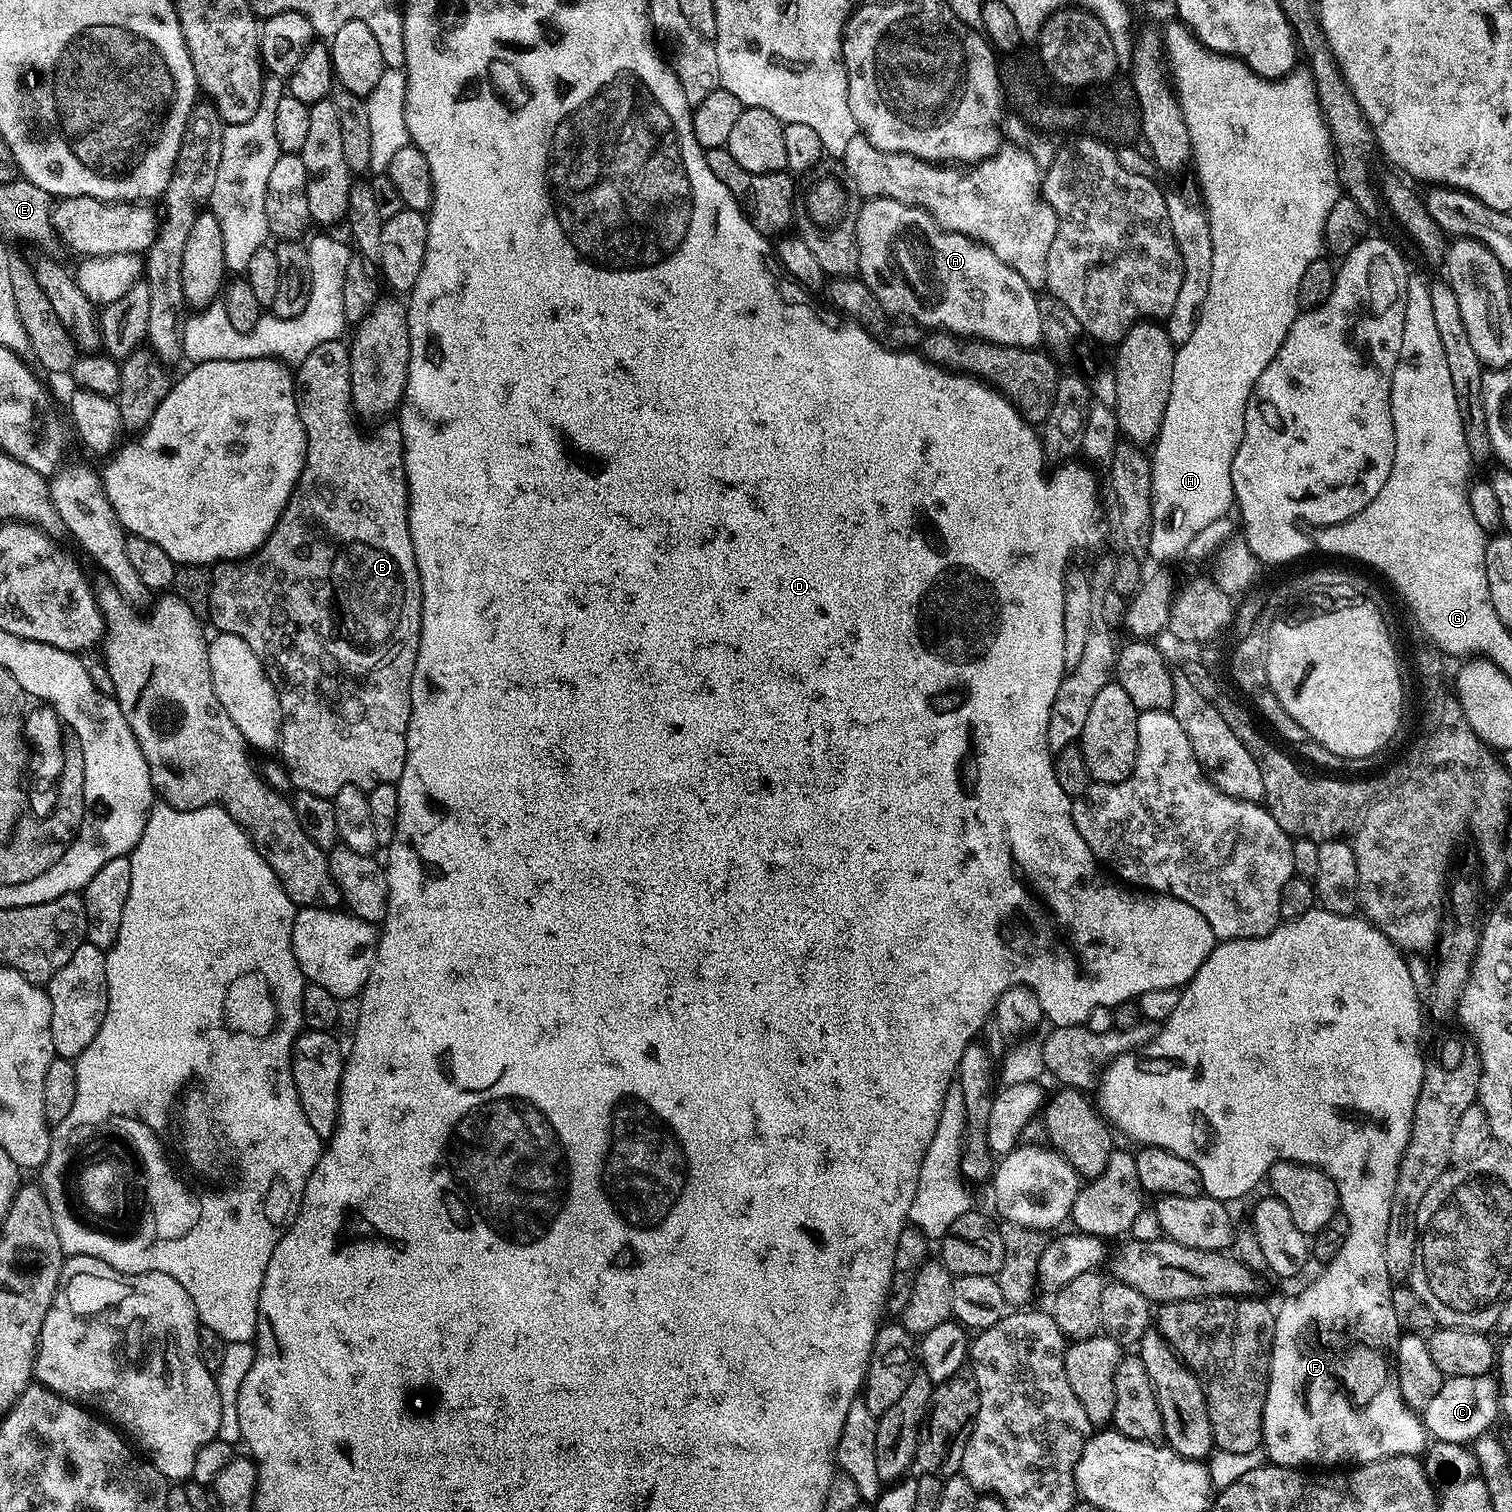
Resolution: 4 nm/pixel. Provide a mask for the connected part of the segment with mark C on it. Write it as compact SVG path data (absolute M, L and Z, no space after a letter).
M1495 1375L1487 1376L1449 1376L1444 1385L1430 1398L1430 1402L1422 1409L1422 1419L1427 1432L1433 1441L1454 1442L1455 1444L1467 1445L1468 1440L1476 1440L1492 1423L1496 1416L1501 1415L1500 1410L1500 1385Z

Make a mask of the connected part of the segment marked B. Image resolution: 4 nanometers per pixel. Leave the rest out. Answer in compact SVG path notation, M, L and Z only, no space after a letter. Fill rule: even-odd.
M337 338L330 342L322 342L322 346L314 346L314 350L310 350L310 354L306 354L306 358L295 369L296 405L308 443L304 469L290 494L288 505L284 507L284 512L263 546L250 556L220 562L211 569L212 589L208 611L216 632L229 632L242 638L242 642L246 642L246 646L250 646L250 650L258 654L270 682L276 687L280 709L284 715L280 727L278 753L280 752L279 759L287 771L289 785L296 792L309 792L329 798L336 796L338 790L342 790L342 786L358 786L367 790L383 784L395 784L402 778L402 770L406 766L406 733L412 713L410 686L418 658L420 615L424 601L420 571L414 558L414 546L408 525L408 475L404 469L404 439L400 421L392 418L389 419L392 420L389 424L382 425L376 432L376 444L368 444L367 438L356 429L357 417L352 406L349 345L345 341L343 344L342 341L343 339Z

